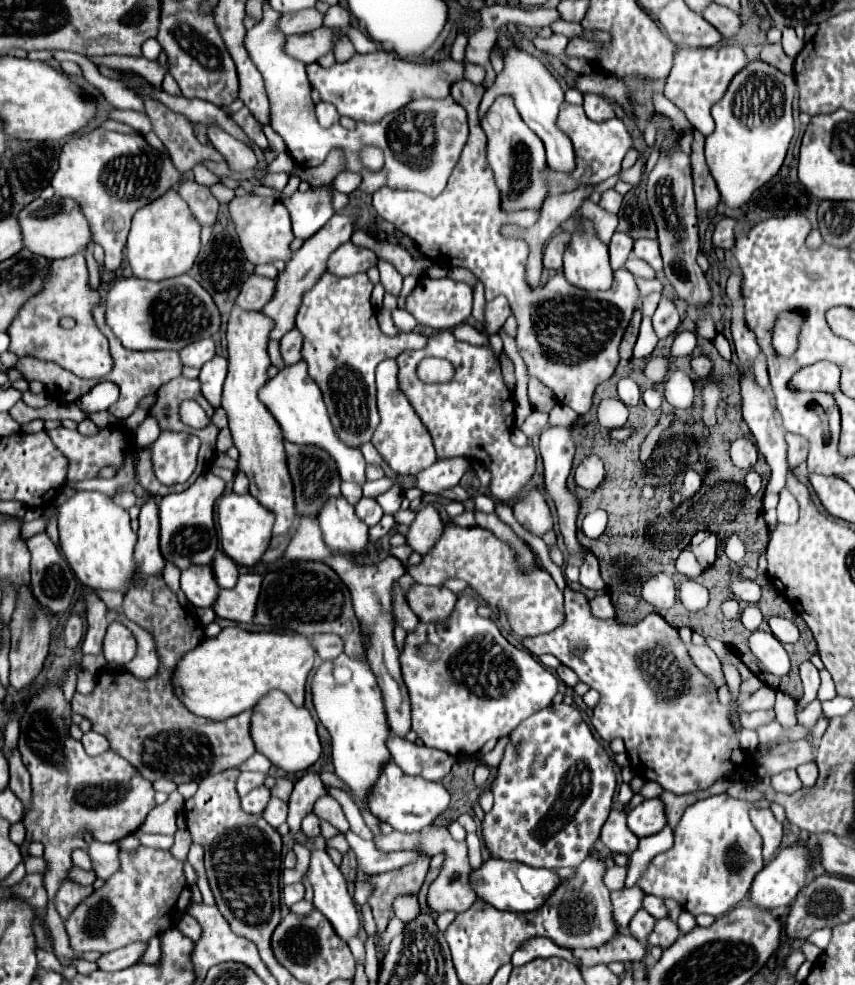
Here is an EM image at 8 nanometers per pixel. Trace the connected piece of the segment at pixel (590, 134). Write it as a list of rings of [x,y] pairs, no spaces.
[[[564,103],[560,107],[560,115],[558,115],[558,123],[560,129],[572,139],[574,143],[574,153],[576,153],[576,175],[572,175],[572,179],[564,179],[564,175],[556,175],[554,171],[548,169],[548,181],[552,183],[552,191],[554,193],[564,193],[564,191],[574,191],[580,183],[588,183],[588,185],[596,185],[612,175],[616,175],[620,171],[620,163],[624,159],[624,155],[632,149],[632,137],[626,131],[624,123],[618,117],[606,119],[602,123],[590,121],[584,113],[584,109],[580,105],[570,105]]]

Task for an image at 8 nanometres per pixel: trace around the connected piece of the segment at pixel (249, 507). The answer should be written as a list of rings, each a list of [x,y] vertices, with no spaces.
[[[228,491],[218,499],[217,513],[220,543],[224,553],[238,565],[246,565],[246,567],[254,565],[270,543],[272,525],[274,525],[272,511],[264,509],[250,493],[238,495],[234,491]]]

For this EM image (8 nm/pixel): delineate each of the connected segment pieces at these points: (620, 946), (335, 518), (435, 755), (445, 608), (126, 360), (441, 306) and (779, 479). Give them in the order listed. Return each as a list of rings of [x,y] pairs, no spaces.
[[[616,933],[608,943],[596,949],[574,949],[574,957],[582,961],[582,965],[592,967],[598,963],[612,963],[612,961],[622,961],[622,963],[636,963],[642,961],[648,955],[648,945],[634,939],[628,933]]]
[[[340,495],[328,497],[318,511],[324,543],[338,553],[360,555],[368,543],[368,525],[360,521],[354,507]]]
[[[392,737],[388,741],[388,751],[394,763],[406,775],[422,777],[428,781],[442,781],[450,773],[450,767],[454,765],[452,755],[424,745],[418,747],[410,741],[404,741],[402,737]]]
[[[418,585],[416,591],[412,591],[412,595],[408,595],[408,605],[422,623],[446,625],[452,615],[452,609],[456,605],[456,599],[458,597],[450,589]]]
[[[96,305],[92,309],[92,317],[94,317],[98,329],[110,341],[110,353],[112,353],[112,359],[114,359],[114,367],[104,379],[112,381],[120,387],[120,399],[108,411],[114,417],[118,417],[120,421],[124,421],[134,413],[134,409],[136,409],[136,405],[142,397],[146,397],[150,393],[156,393],[164,383],[182,375],[182,361],[180,361],[178,351],[130,351],[130,349],[122,347],[122,343],[112,335],[112,331],[108,331],[108,327],[104,323],[104,307],[102,305]]]
[[[420,277],[414,291],[410,293],[410,297],[406,301],[406,311],[424,327],[452,329],[452,327],[464,323],[472,313],[472,287],[462,281],[448,279],[448,277],[444,277],[444,279]]]
[[[742,375],[740,377],[740,385],[742,385],[742,413],[744,413],[744,421],[748,423],[754,439],[756,439],[756,445],[758,445],[758,451],[766,457],[766,463],[770,465],[772,469],[772,477],[766,485],[766,491],[774,491],[778,493],[784,483],[786,483],[786,475],[788,475],[788,461],[786,461],[786,441],[784,441],[784,429],[780,427],[776,415],[774,415],[774,409],[770,405],[770,397],[756,385],[754,377],[750,375]]]

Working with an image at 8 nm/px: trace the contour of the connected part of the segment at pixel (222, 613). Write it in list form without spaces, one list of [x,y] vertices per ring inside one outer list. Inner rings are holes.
[[[246,573],[238,577],[234,589],[222,589],[220,599],[216,599],[216,615],[236,623],[252,623],[256,615],[256,601],[260,595],[262,577],[256,573]]]

